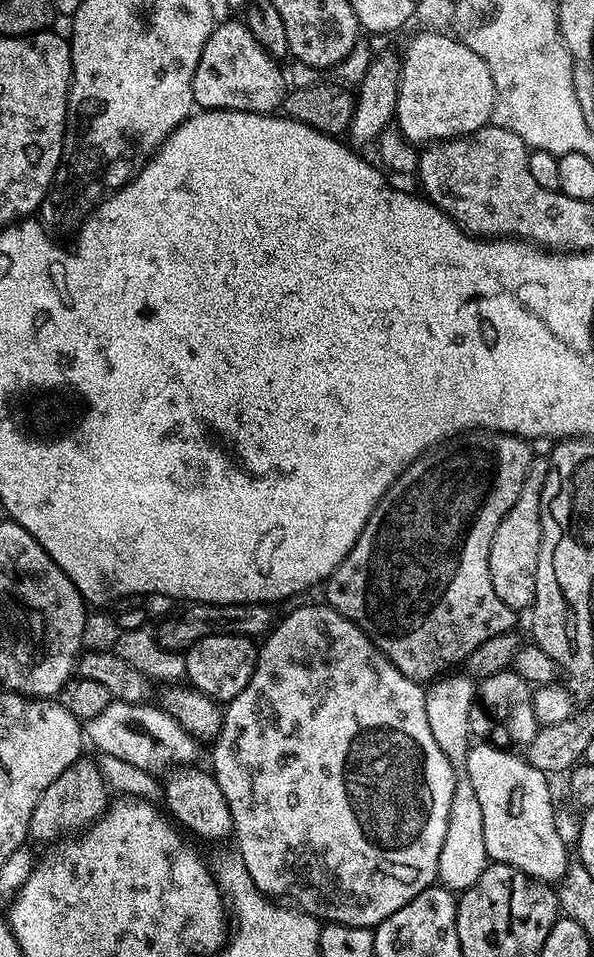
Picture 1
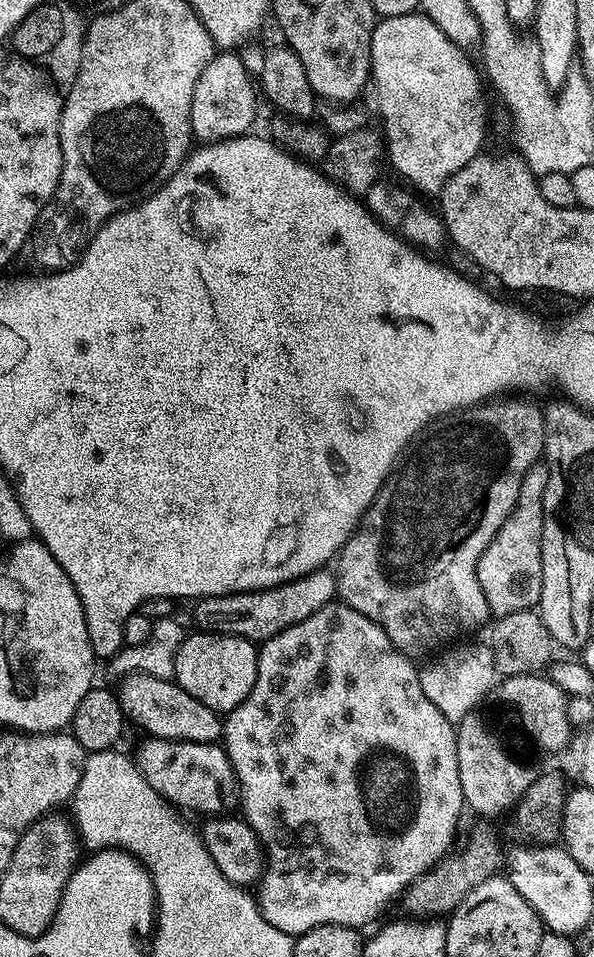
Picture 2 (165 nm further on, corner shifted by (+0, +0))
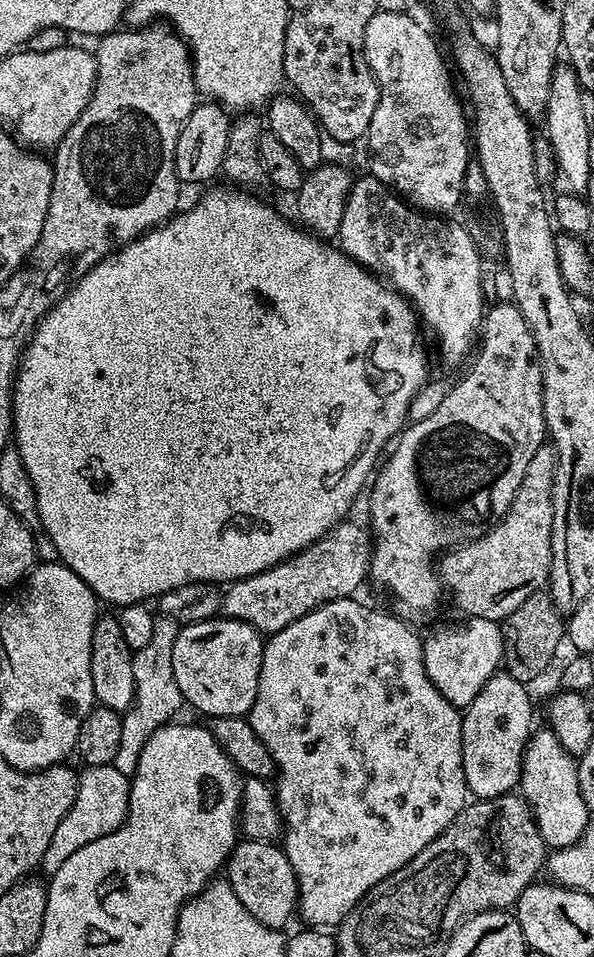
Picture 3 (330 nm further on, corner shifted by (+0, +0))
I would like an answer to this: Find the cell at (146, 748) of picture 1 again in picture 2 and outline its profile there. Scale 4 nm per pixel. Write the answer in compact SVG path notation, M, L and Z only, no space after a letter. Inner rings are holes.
M155 738L145 739L140 753L135 753L134 759L140 766L140 773L154 786L154 790L163 796L169 804L177 809L185 808L188 812L205 812L208 818L216 818L238 800L238 785L236 774L232 768L228 753L224 751L219 743L203 744L202 742L186 742L185 740L157 740Z

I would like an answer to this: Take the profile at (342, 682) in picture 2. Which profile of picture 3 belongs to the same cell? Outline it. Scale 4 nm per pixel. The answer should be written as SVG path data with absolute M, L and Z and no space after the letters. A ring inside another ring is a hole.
M349 598L324 604L298 618L298 622L290 622L290 626L286 626L281 632L273 632L267 637L258 678L258 694L246 717L252 723L254 734L262 738L266 750L270 750L276 763L274 791L278 811L284 819L282 847L296 875L298 916L308 926L339 925L375 884L406 866L425 846L434 842L434 838L438 838L438 834L442 834L442 830L446 830L446 826L454 822L470 796L462 770L462 716L427 676L426 666L423 665L421 637L416 637L415 630L408 628L412 626L401 620L399 615L387 616L384 612L375 612L358 601L359 599Z

